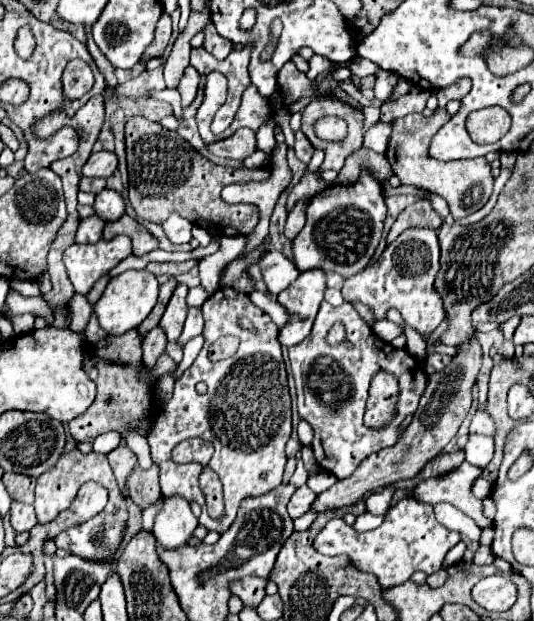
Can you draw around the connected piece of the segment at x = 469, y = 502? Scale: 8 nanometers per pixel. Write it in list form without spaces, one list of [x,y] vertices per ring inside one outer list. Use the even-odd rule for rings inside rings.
[[[464,461],[460,467],[456,467],[454,471],[448,471],[446,475],[430,477],[430,479],[422,481],[414,489],[414,497],[420,501],[426,501],[430,505],[446,501],[462,510],[481,529],[484,529],[491,526],[492,521],[484,517],[482,502],[472,494],[472,485],[480,473],[482,473],[482,469],[472,467],[468,461]]]

